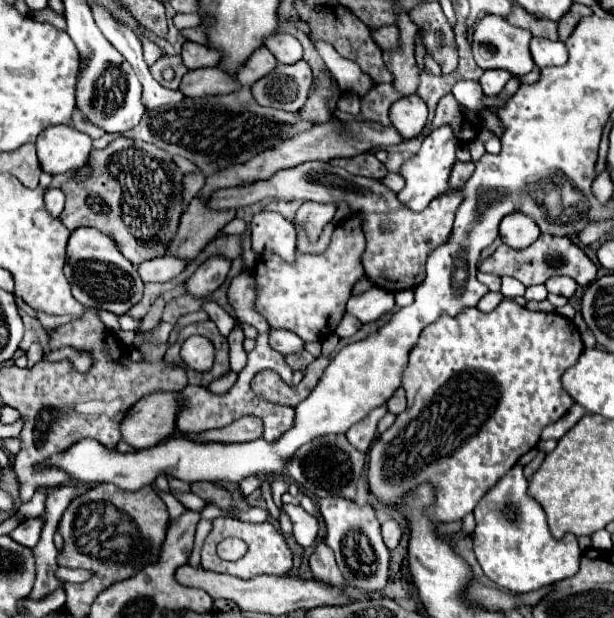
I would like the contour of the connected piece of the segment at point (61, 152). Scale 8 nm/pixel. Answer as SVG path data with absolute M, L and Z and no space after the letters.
M71 125L47 127L37 139L37 157L41 169L57 175L77 171L87 163L91 153L91 137L79 133Z

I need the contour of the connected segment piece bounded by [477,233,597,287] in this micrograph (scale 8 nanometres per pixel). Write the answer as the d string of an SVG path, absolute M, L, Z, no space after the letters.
M541 233L533 245L529 245L527 249L521 249L521 251L511 249L503 243L501 247L497 247L497 251L491 257L487 257L483 263L479 263L477 269L483 273L493 273L497 277L505 277L505 275L515 277L525 287L545 283L553 275L567 275L567 277L575 279L581 287L585 287L595 279L595 273L597 273L595 263L569 237L555 237L555 235L547 235L547 233Z

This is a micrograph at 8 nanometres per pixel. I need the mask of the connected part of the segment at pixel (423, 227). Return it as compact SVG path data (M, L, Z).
M309 161L291 169L283 169L279 173L275 173L275 177L267 179L267 181L255 181L251 185L245 187L235 187L235 189L223 189L223 191L215 191L211 197L211 207L213 209L239 209L251 203L257 203L261 199L279 199L279 201L321 201L321 203L339 203L339 201L347 201L349 207L353 211L359 211L365 219L363 223L363 231L367 237L367 247L365 253L361 257L363 269L367 279L375 285L381 287L385 291L397 293L397 291L405 291L405 289L415 289L423 279L425 279L425 261L431 255L431 251L443 243L447 243L449 235L451 235L451 227L453 227L453 219L455 219L455 211L459 207L459 195L443 195L441 199L433 199L429 203L429 207L423 213L415 213L411 209L407 209L405 205L401 205L395 197L393 191L389 191L385 185L381 185L377 179L367 179L367 177L357 177L347 173L341 167L331 167L329 163L323 161Z

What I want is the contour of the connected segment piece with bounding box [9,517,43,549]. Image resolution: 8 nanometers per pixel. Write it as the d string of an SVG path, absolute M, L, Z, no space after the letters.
M27 519L23 525L19 525L17 529L13 529L9 533L11 539L15 539L17 543L21 543L23 547L35 547L41 535L41 527L43 527L43 519Z

